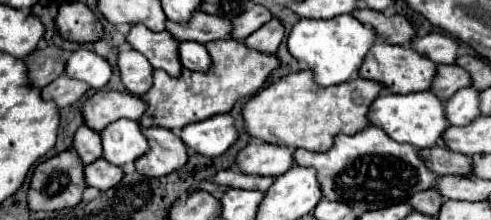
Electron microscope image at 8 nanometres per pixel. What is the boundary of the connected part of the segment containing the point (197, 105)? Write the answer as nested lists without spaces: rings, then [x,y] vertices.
[[[232,38],[208,42],[206,48],[212,58],[212,64],[206,72],[190,72],[184,68],[180,78],[170,78],[164,70],[152,72],[152,88],[142,96],[142,100],[148,104],[142,116],[142,126],[160,126],[174,130],[184,128],[190,122],[200,122],[204,118],[230,112],[236,100],[254,96],[264,86],[268,74],[278,66],[274,54],[250,50],[242,42]]]

